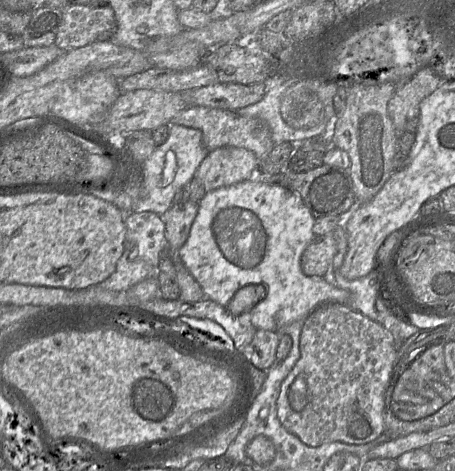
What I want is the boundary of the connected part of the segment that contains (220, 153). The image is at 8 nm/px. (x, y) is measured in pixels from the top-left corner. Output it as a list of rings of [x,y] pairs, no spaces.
[[[225,146],[209,151],[194,177],[204,185],[206,193],[254,179],[259,159],[245,148]]]

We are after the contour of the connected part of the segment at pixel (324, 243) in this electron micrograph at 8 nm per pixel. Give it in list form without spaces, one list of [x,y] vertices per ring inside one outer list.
[[[333,233],[314,235],[301,256],[301,269],[306,276],[323,277],[337,252]]]

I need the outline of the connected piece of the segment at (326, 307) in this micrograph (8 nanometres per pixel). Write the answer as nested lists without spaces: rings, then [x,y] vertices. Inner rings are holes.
[[[326,303],[317,307],[304,321],[300,336],[300,358],[280,387],[276,408],[281,424],[311,447],[330,442],[362,445],[376,440],[385,432],[385,395],[396,359],[393,334],[382,324],[348,304]]]

